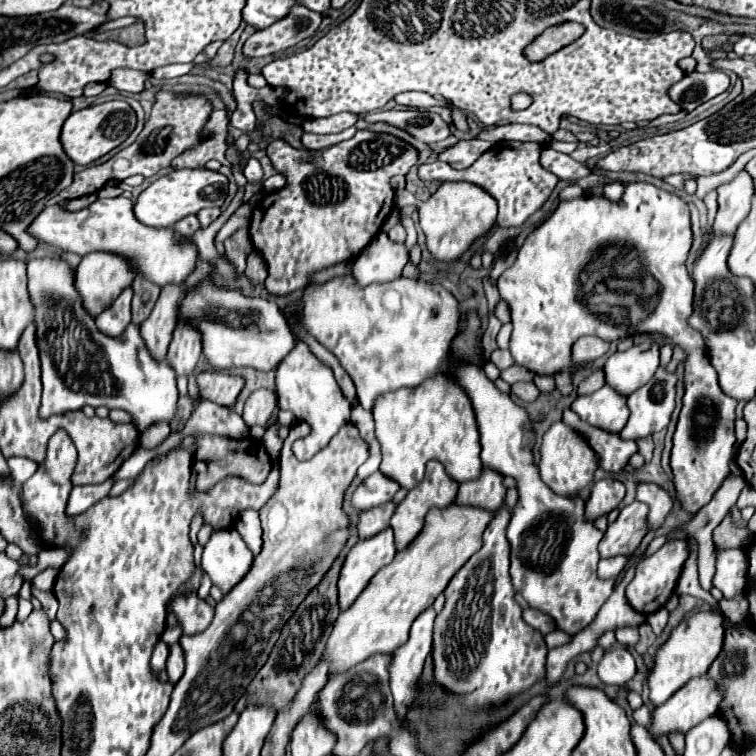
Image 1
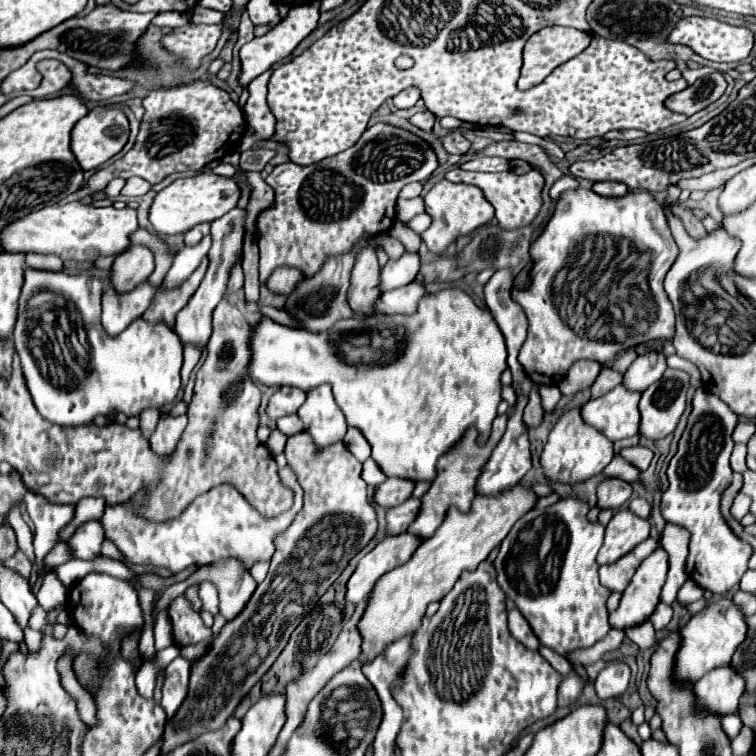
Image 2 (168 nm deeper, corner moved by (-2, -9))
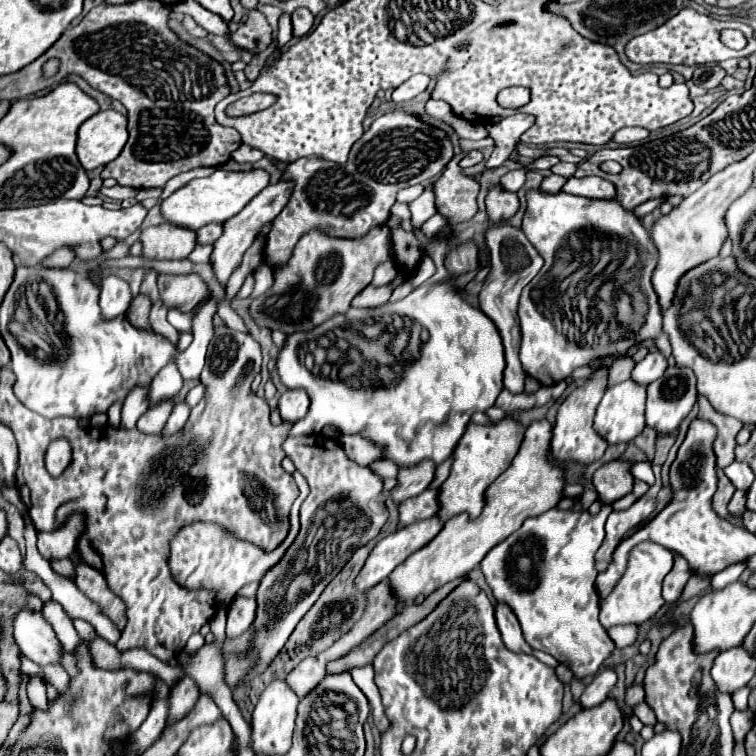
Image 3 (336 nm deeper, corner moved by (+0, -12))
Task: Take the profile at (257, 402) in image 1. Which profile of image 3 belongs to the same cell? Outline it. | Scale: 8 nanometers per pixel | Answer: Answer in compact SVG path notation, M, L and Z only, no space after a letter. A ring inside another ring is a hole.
M295 388L295 390L287 390L281 400L279 400L279 412L281 412L281 418L283 420L289 420L289 422L297 422L301 420L307 410L309 410L309 396L303 388Z

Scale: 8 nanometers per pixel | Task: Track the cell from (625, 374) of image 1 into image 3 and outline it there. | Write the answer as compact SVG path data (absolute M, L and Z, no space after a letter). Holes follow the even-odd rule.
M659 350L649 352L639 364L635 364L635 368L633 368L633 380L635 380L637 384L647 386L647 384L659 380L659 378L663 376L665 368L667 368L665 356L663 356Z

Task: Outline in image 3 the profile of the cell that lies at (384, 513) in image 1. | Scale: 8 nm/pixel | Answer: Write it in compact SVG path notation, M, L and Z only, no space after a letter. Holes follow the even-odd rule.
M427 488L419 496L401 502L399 524L407 526L407 524L413 524L417 520L427 520L427 518L433 518L437 512L439 512L439 490Z

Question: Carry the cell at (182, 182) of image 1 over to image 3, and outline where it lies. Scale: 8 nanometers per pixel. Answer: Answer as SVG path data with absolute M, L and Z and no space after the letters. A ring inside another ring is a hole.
M217 168L209 178L191 180L187 186L173 192L167 200L163 200L161 212L165 220L171 224L197 230L211 222L229 220L231 216L241 212L241 208L245 208L251 202L251 198L255 198L267 184L269 184L269 172L263 168L247 172L227 172L223 168Z

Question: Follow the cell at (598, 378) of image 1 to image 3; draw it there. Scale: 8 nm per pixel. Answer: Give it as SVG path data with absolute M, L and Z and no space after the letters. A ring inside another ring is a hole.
M619 356L619 358L615 358L615 362L609 368L609 386L615 386L615 384L625 382L627 378L631 378L633 366L635 366L635 362L633 362L631 356Z

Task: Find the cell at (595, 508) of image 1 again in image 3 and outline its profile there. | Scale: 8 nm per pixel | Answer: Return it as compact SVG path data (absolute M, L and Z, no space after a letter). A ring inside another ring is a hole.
M613 460L603 464L593 474L593 484L599 494L601 504L611 504L617 498L625 496L633 488L633 476L631 476L633 462L627 460Z

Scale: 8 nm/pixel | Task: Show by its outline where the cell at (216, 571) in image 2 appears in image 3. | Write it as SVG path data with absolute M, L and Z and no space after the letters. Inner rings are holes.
M237 596L233 599L227 612L226 635L228 638L238 637L252 624L256 614L256 600Z

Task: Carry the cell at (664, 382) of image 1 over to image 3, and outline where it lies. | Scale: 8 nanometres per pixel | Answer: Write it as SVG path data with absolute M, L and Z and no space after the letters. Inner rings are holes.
M669 366L657 382L647 386L647 426L661 434L679 428L697 402L695 374L691 368Z

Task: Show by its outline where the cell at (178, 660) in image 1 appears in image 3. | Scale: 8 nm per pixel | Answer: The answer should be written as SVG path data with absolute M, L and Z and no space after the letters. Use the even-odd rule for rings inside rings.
M191 676L179 680L169 692L169 724L185 716L185 712L189 712L197 702L197 696L199 696L199 686Z

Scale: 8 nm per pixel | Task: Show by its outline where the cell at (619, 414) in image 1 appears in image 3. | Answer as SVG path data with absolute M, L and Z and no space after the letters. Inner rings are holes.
M625 380L605 390L595 414L595 430L609 442L631 442L645 428L645 386Z

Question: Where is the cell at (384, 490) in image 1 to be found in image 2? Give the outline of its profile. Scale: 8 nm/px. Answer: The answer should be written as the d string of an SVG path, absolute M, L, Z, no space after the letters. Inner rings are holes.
M399 477L385 479L381 485L377 485L377 489L373 493L373 501L381 507L391 509L391 507L407 501L411 497L413 487L415 487L413 481L405 481L405 479L399 479Z

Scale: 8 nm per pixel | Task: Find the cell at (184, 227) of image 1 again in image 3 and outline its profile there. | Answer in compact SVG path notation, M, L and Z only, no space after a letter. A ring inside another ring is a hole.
M207 224L205 228L197 230L197 242L199 244L213 244L223 232L223 224Z

